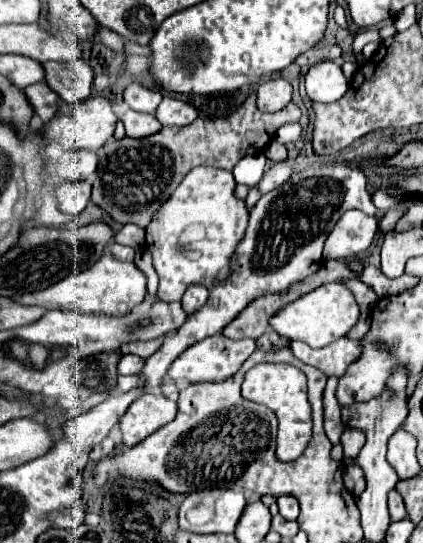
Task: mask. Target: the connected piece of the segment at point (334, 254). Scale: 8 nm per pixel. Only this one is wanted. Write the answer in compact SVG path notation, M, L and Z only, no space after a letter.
M346 211L324 243L326 259L350 259L366 251L376 235L376 217L368 217L362 211Z

